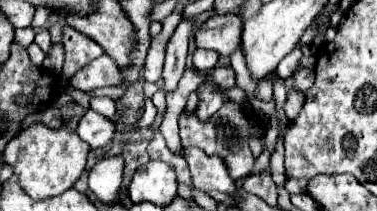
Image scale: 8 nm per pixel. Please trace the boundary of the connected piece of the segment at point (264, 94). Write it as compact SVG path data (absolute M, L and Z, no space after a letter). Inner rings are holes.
M265 79L260 80L257 83L255 97L265 102L271 101L273 98L273 85L267 82Z

